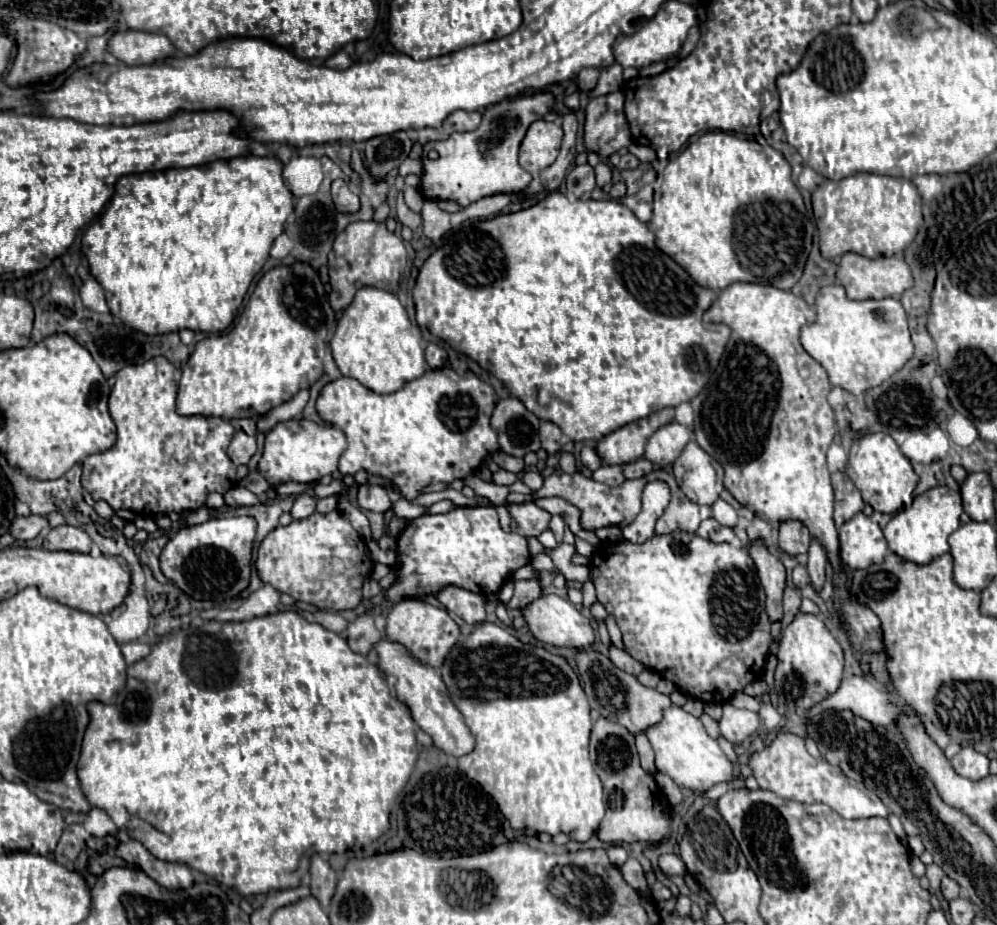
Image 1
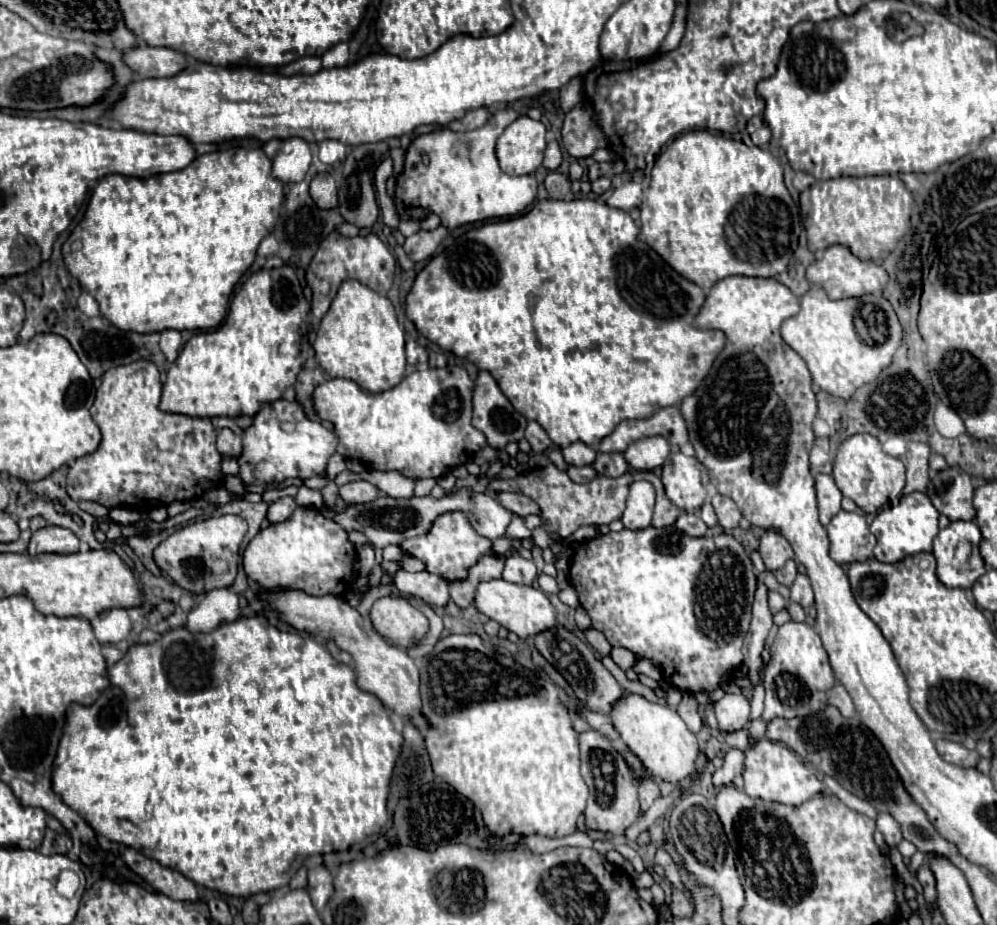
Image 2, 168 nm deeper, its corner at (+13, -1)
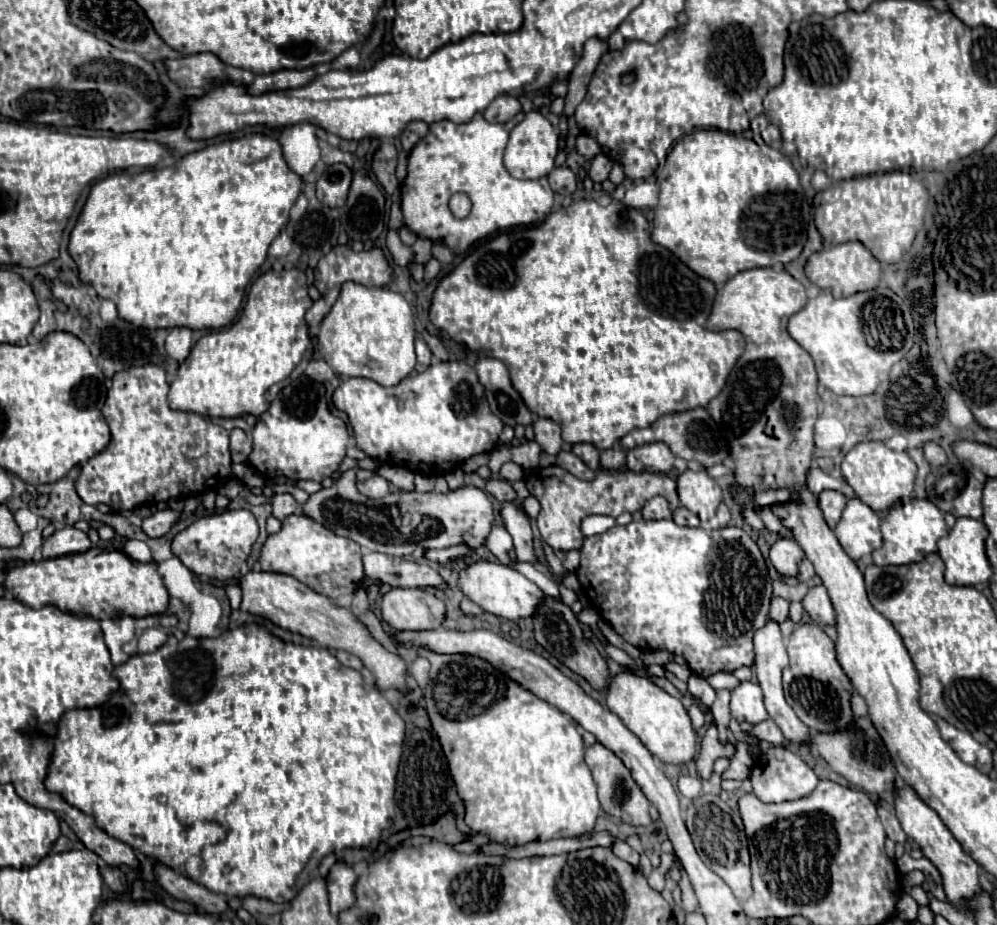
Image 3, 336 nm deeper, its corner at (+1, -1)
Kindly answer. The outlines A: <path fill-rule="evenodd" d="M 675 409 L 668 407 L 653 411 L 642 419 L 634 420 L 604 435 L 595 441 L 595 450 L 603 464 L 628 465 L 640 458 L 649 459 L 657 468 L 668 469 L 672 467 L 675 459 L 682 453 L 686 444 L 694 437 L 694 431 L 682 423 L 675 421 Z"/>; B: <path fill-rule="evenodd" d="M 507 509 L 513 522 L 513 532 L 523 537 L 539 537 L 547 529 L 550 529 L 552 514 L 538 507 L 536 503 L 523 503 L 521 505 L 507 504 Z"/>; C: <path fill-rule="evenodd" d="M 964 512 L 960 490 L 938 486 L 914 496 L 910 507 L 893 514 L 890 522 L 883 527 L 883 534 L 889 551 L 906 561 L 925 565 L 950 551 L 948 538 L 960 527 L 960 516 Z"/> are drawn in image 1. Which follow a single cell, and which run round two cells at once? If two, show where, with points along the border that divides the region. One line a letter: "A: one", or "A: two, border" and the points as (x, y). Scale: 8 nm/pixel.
A: two, border (673, 420), (660, 426), (647, 439), (644, 445), (644, 457)
B: one
C: one

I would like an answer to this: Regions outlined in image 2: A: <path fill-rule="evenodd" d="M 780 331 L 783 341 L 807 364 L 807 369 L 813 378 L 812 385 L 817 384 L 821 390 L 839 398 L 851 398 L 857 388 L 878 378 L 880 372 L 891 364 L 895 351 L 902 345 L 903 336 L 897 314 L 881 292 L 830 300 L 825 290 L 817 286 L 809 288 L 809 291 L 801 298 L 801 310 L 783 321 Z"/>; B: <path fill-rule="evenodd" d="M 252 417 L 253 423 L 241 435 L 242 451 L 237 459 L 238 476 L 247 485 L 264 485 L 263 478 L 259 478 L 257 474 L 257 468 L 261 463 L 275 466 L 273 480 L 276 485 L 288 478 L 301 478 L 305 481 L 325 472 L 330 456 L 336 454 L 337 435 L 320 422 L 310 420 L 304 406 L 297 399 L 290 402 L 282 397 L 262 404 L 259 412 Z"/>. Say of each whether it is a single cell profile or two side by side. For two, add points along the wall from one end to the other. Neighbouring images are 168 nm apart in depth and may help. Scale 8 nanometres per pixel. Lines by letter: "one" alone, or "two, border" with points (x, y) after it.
A: one
B: one

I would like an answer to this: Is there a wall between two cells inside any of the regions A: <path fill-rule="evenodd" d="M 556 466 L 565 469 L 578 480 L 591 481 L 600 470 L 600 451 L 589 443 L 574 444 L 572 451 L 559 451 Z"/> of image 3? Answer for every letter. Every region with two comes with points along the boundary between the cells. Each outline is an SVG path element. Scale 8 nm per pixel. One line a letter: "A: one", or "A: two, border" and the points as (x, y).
A: two, border (572, 450), (587, 466), (596, 471)

